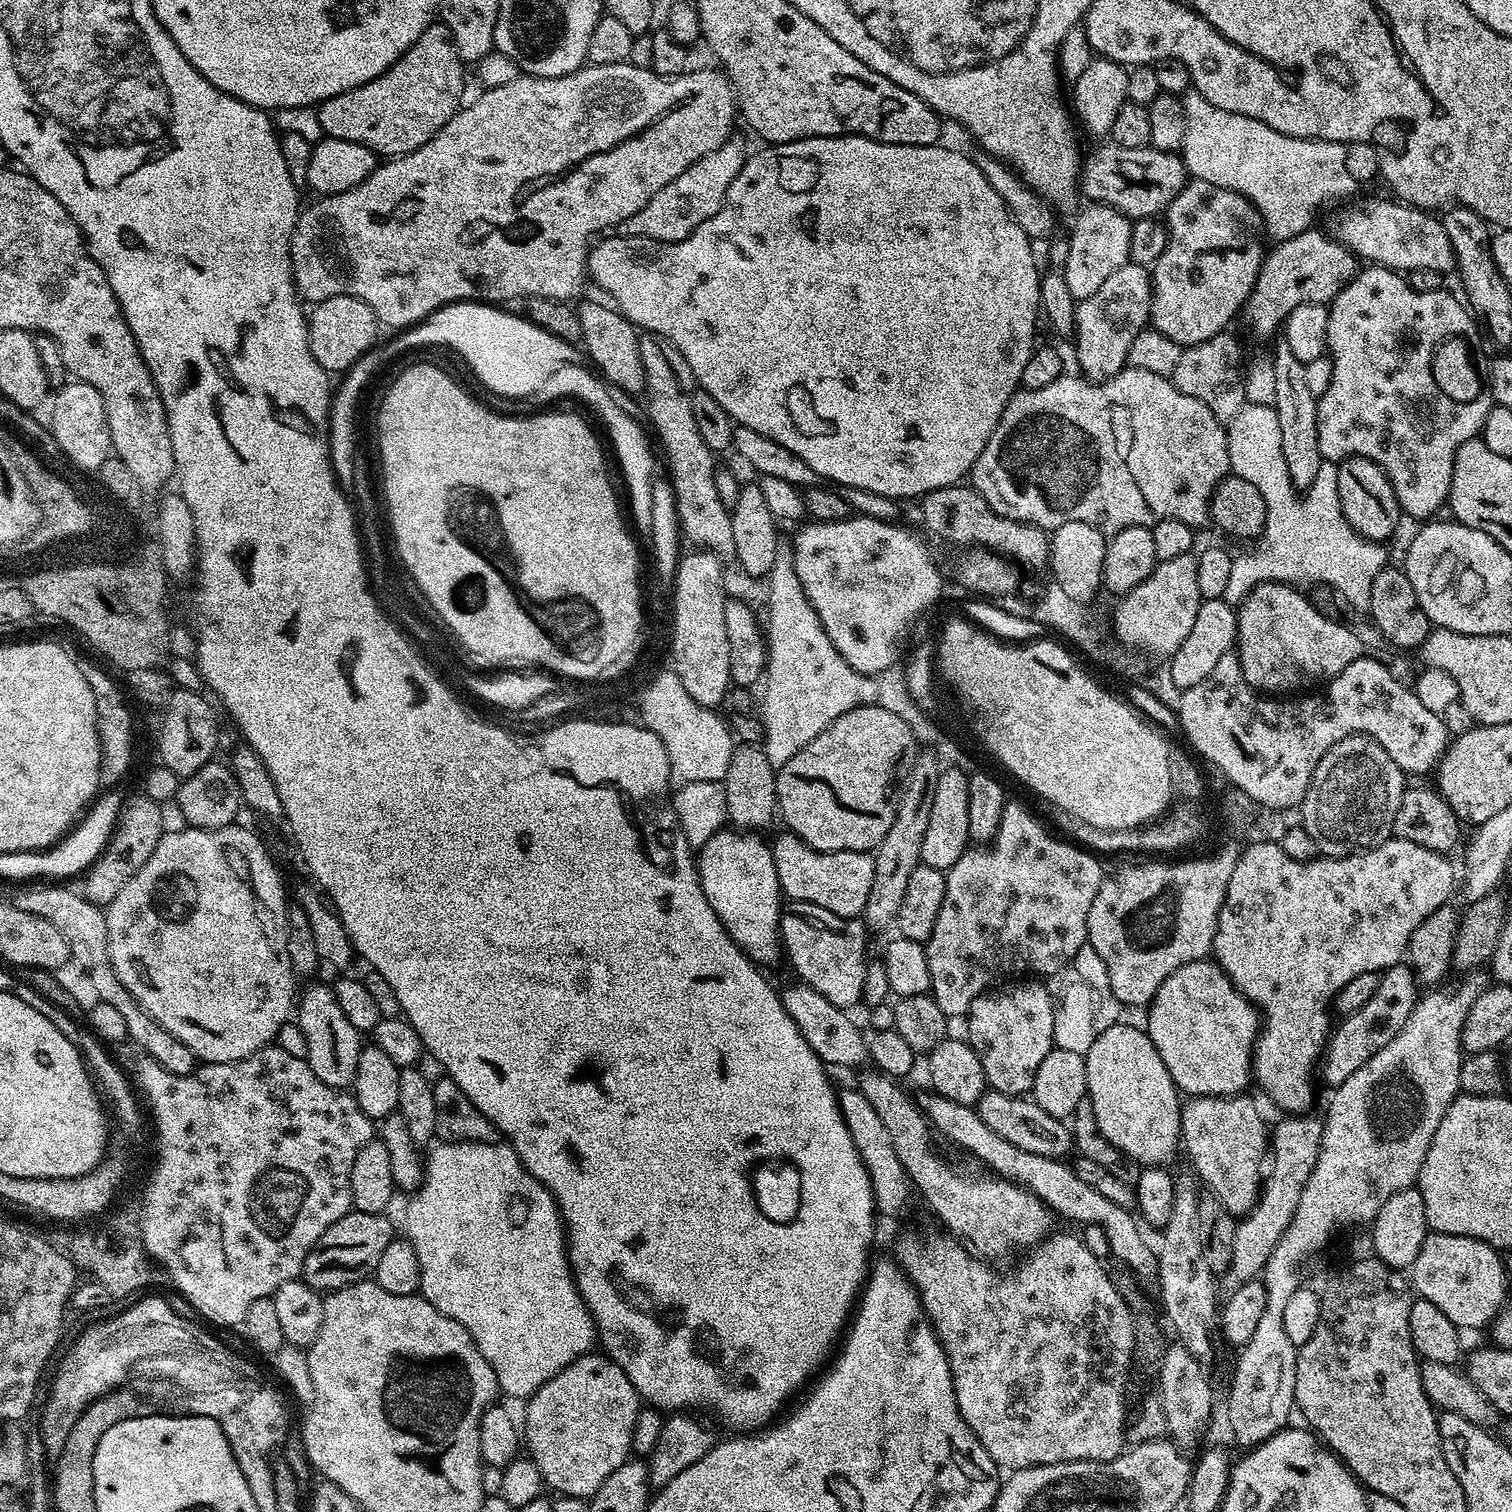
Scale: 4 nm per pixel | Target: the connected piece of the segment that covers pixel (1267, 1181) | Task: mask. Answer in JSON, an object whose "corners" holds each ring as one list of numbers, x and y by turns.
{"corners":[[1288,1114,1283,1117,1284,1121,1281,1122,1280,1125,1277,1126,1276,1129,1271,1129,1270,1132,1270,1163,1266,1168,1266,1175,1262,1180,1262,1187,1260,1190,1260,1199,1257,1200,1255,1206,1253,1206,1251,1212,1248,1213,1247,1216,1243,1217,1237,1223,1236,1233,1234,1234,1234,1246,1232,1247,1232,1257,1230,1258,1230,1262,1228,1263,1227,1272,1223,1273,1222,1280,1224,1280,1225,1289,1231,1290,1237,1288,1238,1286,1242,1286,1246,1282,1250,1282,1251,1280,1257,1279,1263,1273,1264,1267,1266,1266,1266,1262,1270,1258,1270,1254,1274,1250,1274,1246,1278,1246,1285,1239,1284,1231,1286,1230,1286,1226,1290,1226,1290,1218,1294,1218,1294,1210,1298,1210,1298,1198,1302,1198,1302,1190,1306,1186,1306,1182,1310,1178,1310,1174,1314,1170,1314,1166,1318,1162,1318,1158,1320,1157,1320,1139,1322,1138,1322,1134,1324,1133,1324,1121,1321,1119,1319,1115,1312,1116,1313,1114]]}

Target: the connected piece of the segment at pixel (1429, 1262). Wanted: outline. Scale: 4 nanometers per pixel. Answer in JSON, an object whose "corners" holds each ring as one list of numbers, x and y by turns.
{"corners":[[1429,1231,1410,1269,1410,1284,1419,1299,1434,1302,1450,1322,1461,1330,1487,1329,1510,1294,1501,1253,1486,1242,1469,1236]]}

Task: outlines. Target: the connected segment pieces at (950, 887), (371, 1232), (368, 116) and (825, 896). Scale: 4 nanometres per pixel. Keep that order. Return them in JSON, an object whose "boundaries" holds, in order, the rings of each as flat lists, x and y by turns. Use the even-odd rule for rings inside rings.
{"boundaries":[[[1008,802,1005,803,1002,810,1002,822,998,822,998,834,996,837,983,846,969,847,962,854,962,858,958,858,958,862,954,862,954,866,948,869,946,873,946,898,942,898,942,910,938,910,938,922,934,922,934,930,930,934,924,949,930,968,930,982,932,983,930,995,936,1000,938,1006,941,1007,941,1010,944,1011,948,1018,954,1018,954,1016,967,1017,973,1002,981,994,989,991,990,986,999,981,996,980,999,976,1008,976,1011,972,1024,972,1020,974,1031,974,1036,978,1047,978,1052,972,1066,966,1078,954,1078,950,1088,942,1090,906,1094,906,1094,896,1098,894,1098,890,1102,886,1106,869,1096,861,1099,859,1091,851,1085,850,1083,847,1077,846,1059,835,1056,836,1051,836,1022,805]],[[355,1210,338,1218,338,1222,334,1222,334,1226,330,1226,330,1230,326,1230,326,1234,322,1234,322,1238,318,1238,310,1250,304,1263,302,1279,321,1294,337,1292,340,1288,357,1284,359,1280,369,1279,375,1273,386,1246,390,1246,394,1239,388,1218,384,1214,366,1214]],[[433,22,407,50,404,56,395,60,381,76,358,86,354,90,346,90,334,98,324,100,316,108,318,122,322,122,325,137,333,136,346,142,358,142,375,152,380,158,405,156,418,146,426,146,430,138,450,122,450,118,459,112,464,96,465,61,452,44,450,30,439,22]],[[793,832,781,833,770,844,781,893,789,901,814,902,814,906,822,906,830,914,863,917,870,885,874,882,875,859,867,852,819,852,806,846]]]}

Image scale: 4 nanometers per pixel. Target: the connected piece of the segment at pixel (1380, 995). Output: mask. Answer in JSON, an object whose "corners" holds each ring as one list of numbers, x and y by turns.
{"corners":[[1401,962,1384,969,1380,973,1378,990,1374,990,1370,1002,1366,1002,1366,1006,1352,1016,1341,1019,1329,1035,1328,1047,1324,1049,1322,1057,1325,1082,1329,1086,1346,1082,1346,1078,1350,1078,1358,1066,1366,1066,1366,1062,1370,1062,1370,1058,1374,1058,1382,1046,1394,1042,1394,1038,1402,1034,1410,1014,1414,1014,1414,1006,1420,1001,1421,995,1422,988,1411,963]]}

